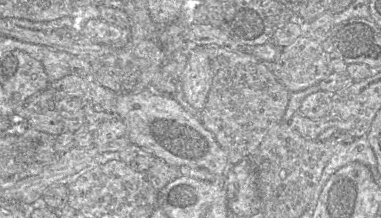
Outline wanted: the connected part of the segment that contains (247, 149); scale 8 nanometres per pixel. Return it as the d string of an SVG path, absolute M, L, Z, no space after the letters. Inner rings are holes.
M204 47L210 59L212 86L201 122L226 152L230 165L253 158L269 130L283 121L289 91L280 83L269 64L249 52L235 52L223 47Z

